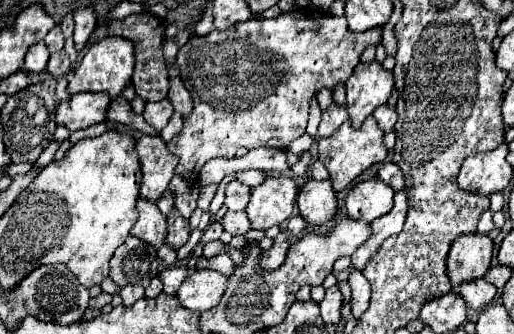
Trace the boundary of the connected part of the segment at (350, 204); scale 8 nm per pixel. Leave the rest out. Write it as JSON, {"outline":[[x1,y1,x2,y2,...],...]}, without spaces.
{"outline":[[378,178,358,182,346,196,348,216,354,220,374,222,392,210,394,190]]}

